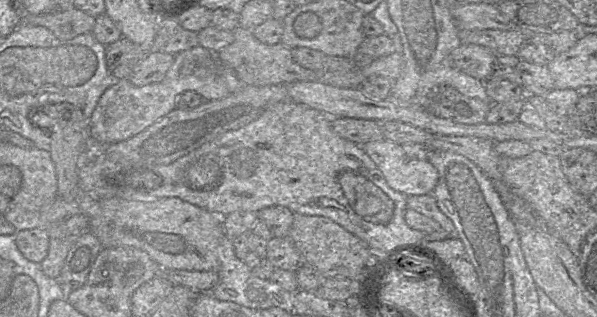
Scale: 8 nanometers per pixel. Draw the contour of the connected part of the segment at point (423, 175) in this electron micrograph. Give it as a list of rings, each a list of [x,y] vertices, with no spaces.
[[[383,139],[361,146],[383,174],[388,185],[405,195],[431,194],[438,171],[428,160],[410,158],[402,145]]]

